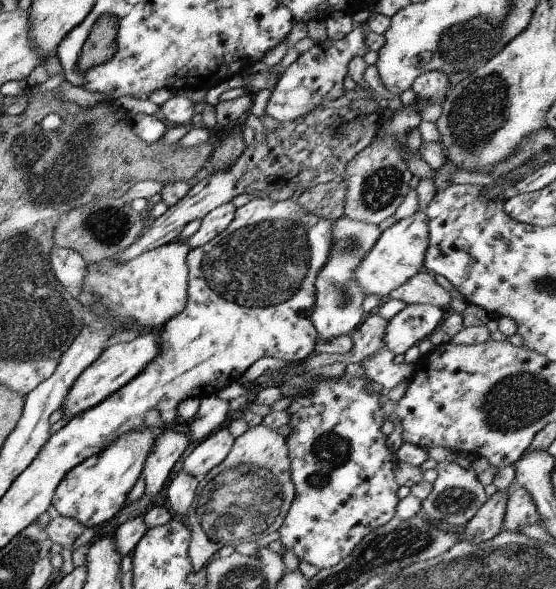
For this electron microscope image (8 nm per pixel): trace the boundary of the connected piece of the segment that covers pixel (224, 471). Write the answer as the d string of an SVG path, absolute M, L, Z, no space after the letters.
M260 424L248 429L235 439L231 450L219 466L200 478L195 500L191 502L191 508L183 521L191 532L188 548L192 565L191 572L199 572L224 546L231 545L235 549L242 542L257 542L267 534L281 528L295 494L290 468L287 440L279 432Z

